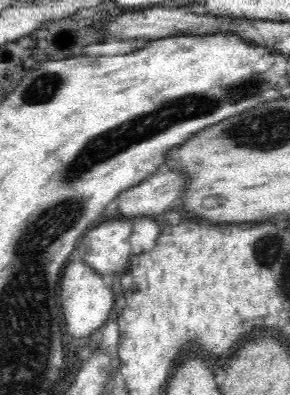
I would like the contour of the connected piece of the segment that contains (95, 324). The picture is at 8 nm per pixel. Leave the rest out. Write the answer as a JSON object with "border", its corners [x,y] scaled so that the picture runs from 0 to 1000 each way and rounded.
{"border":[[[241,663],[214,691],[203,729],[214,729],[210,785],[228,815],[228,841],[255,856],[334,853],[345,830],[372,810],[379,782],[393,780],[390,737],[366,724],[355,701],[290,663]]]}

